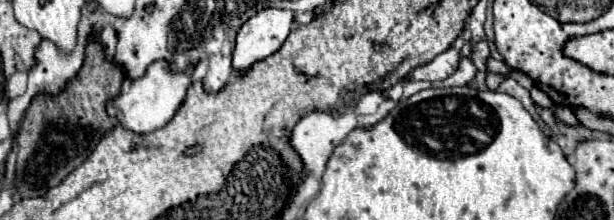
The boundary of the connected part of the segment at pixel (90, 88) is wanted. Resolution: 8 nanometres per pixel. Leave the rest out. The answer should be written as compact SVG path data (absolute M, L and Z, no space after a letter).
M91 36L85 48L85 62L77 76L69 80L59 94L37 94L33 98L17 138L17 194L21 198L45 194L93 152L103 134L117 124L105 106L107 100L121 90L123 80L123 66L115 60L107 60L105 46L97 36Z

